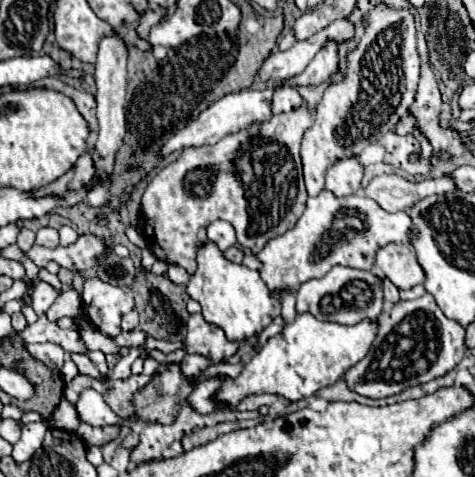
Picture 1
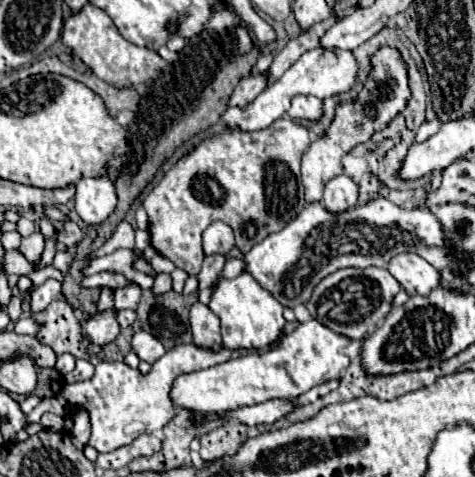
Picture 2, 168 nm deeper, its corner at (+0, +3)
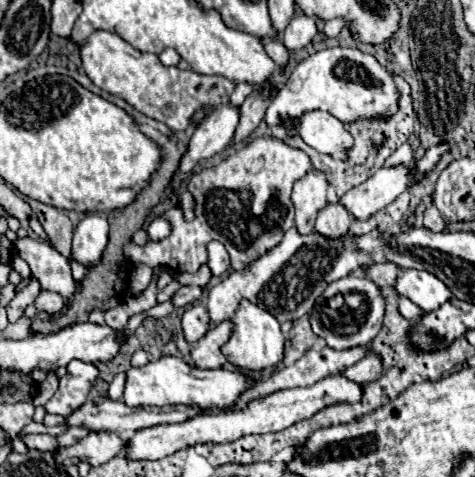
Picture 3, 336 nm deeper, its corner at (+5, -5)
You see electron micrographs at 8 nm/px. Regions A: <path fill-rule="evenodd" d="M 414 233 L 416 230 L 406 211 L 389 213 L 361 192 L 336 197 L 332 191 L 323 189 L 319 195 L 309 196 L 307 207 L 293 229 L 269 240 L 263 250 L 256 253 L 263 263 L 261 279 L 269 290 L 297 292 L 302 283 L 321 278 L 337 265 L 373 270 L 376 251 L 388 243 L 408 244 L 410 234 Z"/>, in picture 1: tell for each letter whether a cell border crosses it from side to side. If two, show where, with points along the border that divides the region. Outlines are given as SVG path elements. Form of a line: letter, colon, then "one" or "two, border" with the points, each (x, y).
A: one

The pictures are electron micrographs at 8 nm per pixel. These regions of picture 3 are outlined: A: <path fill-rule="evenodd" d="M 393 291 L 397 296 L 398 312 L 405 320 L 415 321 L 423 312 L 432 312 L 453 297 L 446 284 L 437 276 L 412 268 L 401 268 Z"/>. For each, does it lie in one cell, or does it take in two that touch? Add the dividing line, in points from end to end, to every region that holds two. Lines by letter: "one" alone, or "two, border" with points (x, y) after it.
A: two, border (397, 296), (404, 295), (423, 311)

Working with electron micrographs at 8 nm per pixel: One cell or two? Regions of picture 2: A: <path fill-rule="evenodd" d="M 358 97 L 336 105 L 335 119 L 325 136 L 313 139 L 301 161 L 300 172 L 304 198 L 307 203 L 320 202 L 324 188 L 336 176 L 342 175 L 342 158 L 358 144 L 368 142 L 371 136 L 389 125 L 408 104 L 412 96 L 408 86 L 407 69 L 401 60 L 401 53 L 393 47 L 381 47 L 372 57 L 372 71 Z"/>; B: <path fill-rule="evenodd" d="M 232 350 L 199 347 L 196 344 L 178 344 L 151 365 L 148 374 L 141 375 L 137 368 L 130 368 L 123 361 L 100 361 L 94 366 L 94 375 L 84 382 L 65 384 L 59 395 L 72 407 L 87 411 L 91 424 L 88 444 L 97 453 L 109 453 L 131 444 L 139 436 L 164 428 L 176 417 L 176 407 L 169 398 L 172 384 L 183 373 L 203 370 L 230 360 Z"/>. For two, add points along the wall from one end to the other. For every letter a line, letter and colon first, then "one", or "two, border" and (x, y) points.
A: one
B: one

